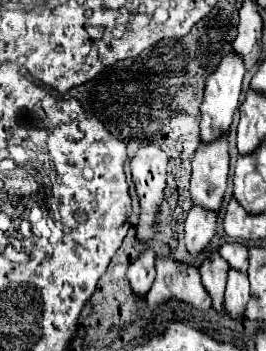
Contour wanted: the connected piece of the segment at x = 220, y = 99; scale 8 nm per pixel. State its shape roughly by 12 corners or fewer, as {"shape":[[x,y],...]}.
{"shape":[[228,52],[206,78],[202,140],[226,132],[246,66]]}

